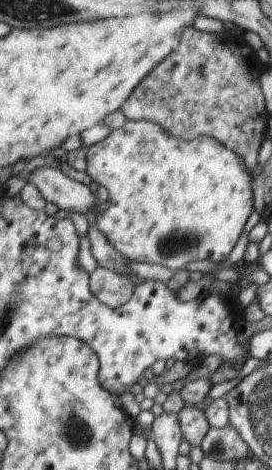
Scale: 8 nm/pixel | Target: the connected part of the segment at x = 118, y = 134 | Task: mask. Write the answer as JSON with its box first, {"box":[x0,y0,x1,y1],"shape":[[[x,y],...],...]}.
{"box":[85,120,252,270],"shape":[[[127,120],[122,127],[112,130],[100,143],[92,145],[86,150],[85,155],[86,175],[90,177],[91,182],[97,186],[102,186],[108,193],[108,207],[101,213],[96,214],[96,228],[104,235],[104,239],[122,255],[126,260],[144,262],[148,264],[161,265],[162,267],[176,270],[182,270],[186,263],[208,259],[212,263],[218,263],[228,257],[230,249],[234,247],[244,221],[252,213],[252,193],[250,193],[250,175],[244,169],[243,159],[232,152],[230,149],[223,147],[219,141],[212,137],[200,137],[200,139],[176,139],[168,135],[167,131],[158,127],[156,123],[150,123],[144,120]]]}

